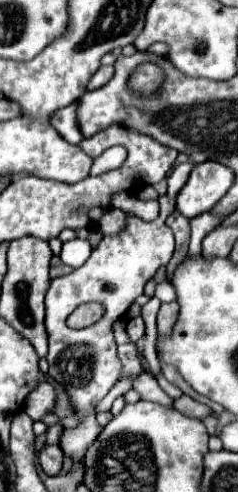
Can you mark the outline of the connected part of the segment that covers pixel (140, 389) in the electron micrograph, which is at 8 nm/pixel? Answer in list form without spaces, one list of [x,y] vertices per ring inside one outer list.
[[[148,373],[132,375],[132,389],[136,393],[140,393],[140,399],[144,399],[144,401],[154,401],[158,405],[172,407],[172,399],[158,387],[156,379],[152,375],[148,375]]]

